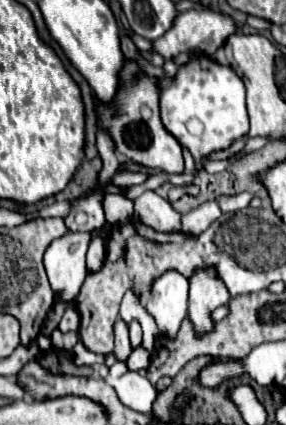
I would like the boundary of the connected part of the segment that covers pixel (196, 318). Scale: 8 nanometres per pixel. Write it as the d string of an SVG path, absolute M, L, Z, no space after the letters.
M199 270L191 278L189 288L189 320L193 324L195 336L201 338L203 334L215 328L211 312L229 300L229 292L223 282L215 276L213 270Z

